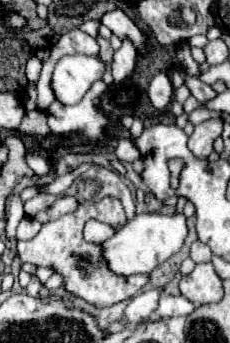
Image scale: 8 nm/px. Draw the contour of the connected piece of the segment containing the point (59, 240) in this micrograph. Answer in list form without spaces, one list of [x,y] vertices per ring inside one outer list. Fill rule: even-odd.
[[[103,197],[99,201],[81,203],[73,213],[67,213],[55,221],[45,223],[33,239],[17,241],[17,255],[19,255],[21,263],[33,263],[35,267],[49,267],[55,273],[63,275],[63,289],[67,293],[71,293],[73,297],[85,299],[87,303],[95,305],[97,309],[103,309],[103,307],[111,307],[115,303],[135,297],[147,285],[149,275],[123,277],[123,275],[113,273],[103,259],[103,247],[95,245],[95,243],[87,243],[83,239],[83,225],[89,219],[99,219],[99,221],[115,227],[115,231],[119,231],[127,223],[123,205],[115,197]]]

